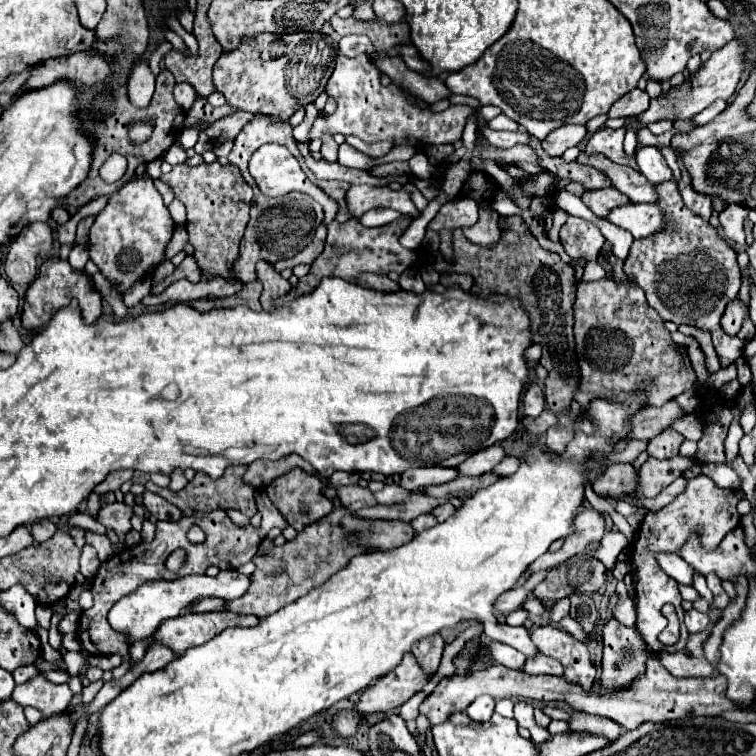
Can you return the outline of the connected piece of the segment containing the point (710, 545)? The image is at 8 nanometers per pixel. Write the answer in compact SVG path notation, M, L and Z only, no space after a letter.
M700 474L692 480L688 480L688 486L682 494L678 494L674 498L672 504L664 506L658 512L648 512L638 528L638 538L634 542L632 548L632 566L634 566L634 574L638 578L636 582L636 596L638 596L638 620L636 620L636 628L642 632L642 636L646 638L648 646L652 650L666 650L664 644L658 642L658 634L666 628L666 618L662 614L662 606L664 604L674 604L680 622L684 622L684 608L682 608L682 596L678 590L678 584L674 578L670 578L660 564L656 562L656 554L658 552L678 552L686 540L690 538L690 534L696 530L700 534L700 544L706 552L712 552L718 548L718 544L722 542L722 538L734 530L740 524L740 514L736 510L738 500L744 494L740 490L724 490L718 488L714 484L712 478Z

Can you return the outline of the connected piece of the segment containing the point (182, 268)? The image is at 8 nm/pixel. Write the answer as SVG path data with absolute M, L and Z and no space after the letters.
M186 256L184 262L174 270L174 274L172 274L170 278L166 278L164 282L160 282L160 284L154 288L154 292L160 294L168 284L172 284L172 282L176 282L176 280L182 280L182 278L186 278L186 280L190 280L190 282L200 282L200 276L202 276L202 272L200 272L196 260L194 260L192 256Z

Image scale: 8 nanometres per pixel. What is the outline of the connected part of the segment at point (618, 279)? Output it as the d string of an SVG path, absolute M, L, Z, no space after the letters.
M601 253L601 254L603 254L607 258L608 262L613 267L614 276L615 276L614 281L616 283L625 283L626 278L625 278L625 273L623 271L624 261L618 260L613 254L609 254L609 255L604 254L604 253Z

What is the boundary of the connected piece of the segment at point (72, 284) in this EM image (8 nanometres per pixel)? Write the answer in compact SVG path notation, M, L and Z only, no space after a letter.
M52 258L46 260L40 266L40 272L36 276L36 280L32 282L32 286L26 292L26 300L24 300L24 310L22 310L22 326L34 330L36 326L44 326L50 322L50 318L54 316L54 312L58 312L60 308L66 308L72 300L78 302L82 318L86 324L92 324L100 312L102 312L102 298L100 294L94 290L90 278L84 272L74 270L68 262Z

